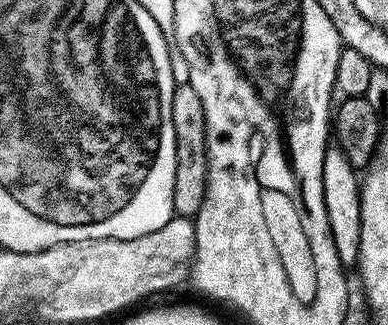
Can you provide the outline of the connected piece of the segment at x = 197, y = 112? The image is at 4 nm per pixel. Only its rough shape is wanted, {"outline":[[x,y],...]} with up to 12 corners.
{"outline":[[174,88],[174,208],[195,219],[208,191],[202,100]]}

